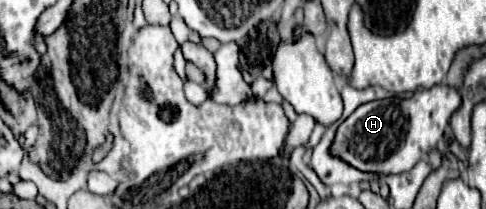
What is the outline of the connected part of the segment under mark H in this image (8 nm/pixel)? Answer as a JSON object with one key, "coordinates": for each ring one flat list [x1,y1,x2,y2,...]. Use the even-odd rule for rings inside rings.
{"coordinates":[[437,84,427,90,417,90,411,98,385,98,361,104,335,132,331,154,349,166,377,174,391,176,409,172,421,158,425,158,443,138,451,114,461,106,461,96,447,84]]}

